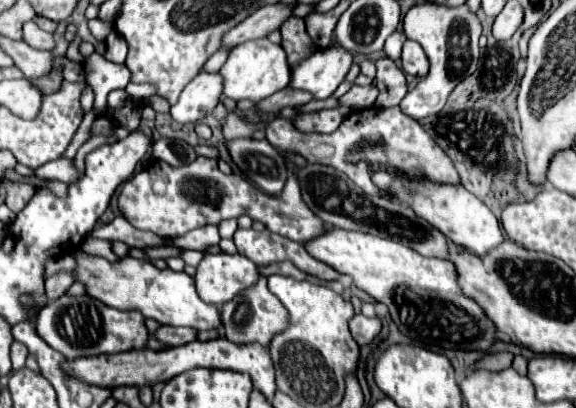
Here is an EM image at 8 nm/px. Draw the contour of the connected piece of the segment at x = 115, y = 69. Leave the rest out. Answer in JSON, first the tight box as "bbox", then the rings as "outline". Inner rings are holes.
{"bbox":[85,51,131,115],"outline":[[[97,51],[85,59],[85,79],[95,93],[95,111],[97,115],[105,113],[105,99],[113,89],[125,89],[131,81],[131,73],[125,65],[107,61]]]}

